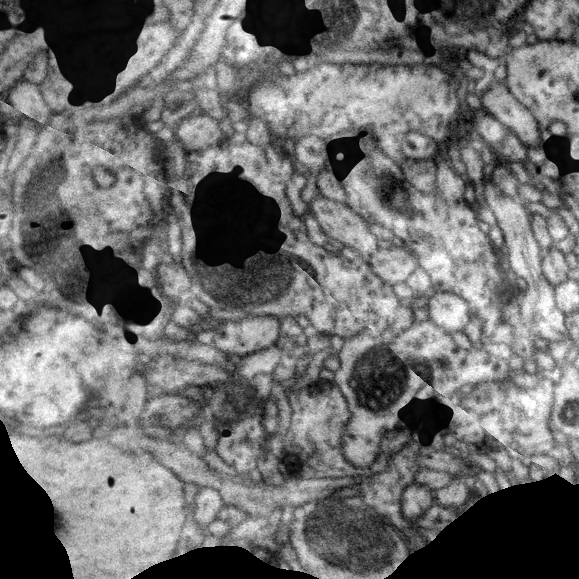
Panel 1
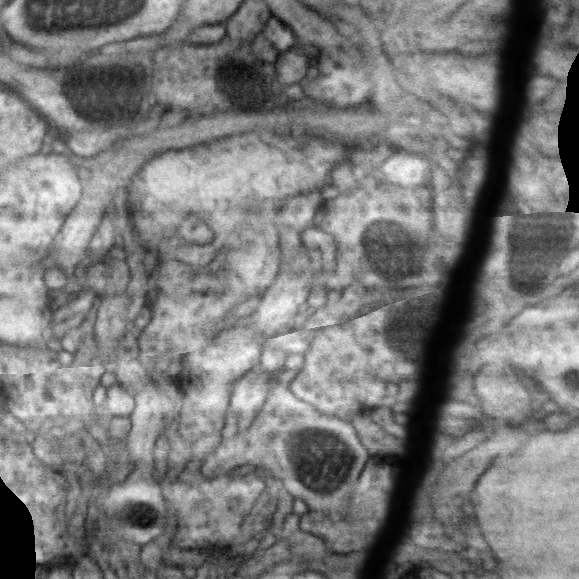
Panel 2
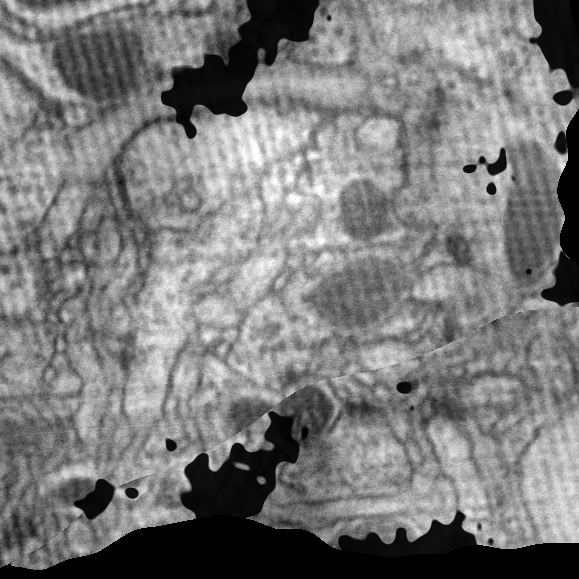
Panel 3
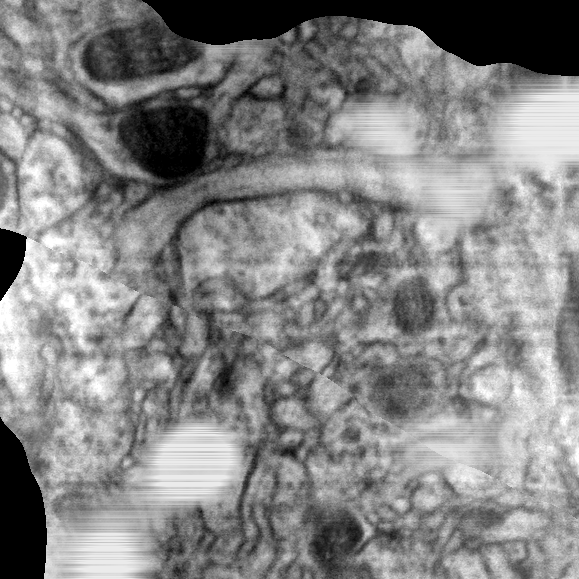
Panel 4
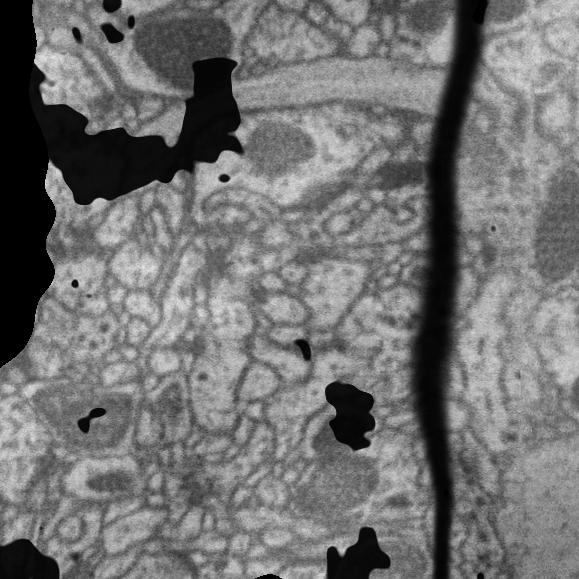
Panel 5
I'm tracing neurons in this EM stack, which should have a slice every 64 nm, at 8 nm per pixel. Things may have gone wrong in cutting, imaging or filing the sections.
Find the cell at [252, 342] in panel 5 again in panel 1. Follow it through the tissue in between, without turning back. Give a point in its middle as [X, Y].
[381, 368]

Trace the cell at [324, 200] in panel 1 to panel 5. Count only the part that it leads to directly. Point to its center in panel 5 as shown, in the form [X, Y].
[337, 279]

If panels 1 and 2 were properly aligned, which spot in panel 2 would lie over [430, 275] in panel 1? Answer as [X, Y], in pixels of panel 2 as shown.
[259, 350]

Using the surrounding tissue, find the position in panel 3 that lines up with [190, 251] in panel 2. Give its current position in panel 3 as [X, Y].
[178, 218]

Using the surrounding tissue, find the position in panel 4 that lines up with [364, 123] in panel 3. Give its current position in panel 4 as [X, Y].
[423, 219]

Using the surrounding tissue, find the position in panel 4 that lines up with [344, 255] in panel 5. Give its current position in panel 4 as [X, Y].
[306, 345]

